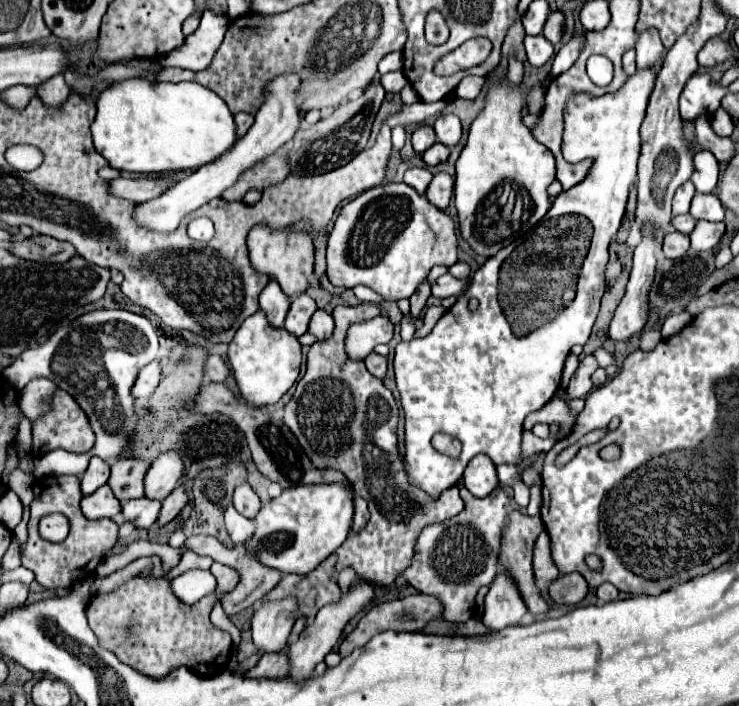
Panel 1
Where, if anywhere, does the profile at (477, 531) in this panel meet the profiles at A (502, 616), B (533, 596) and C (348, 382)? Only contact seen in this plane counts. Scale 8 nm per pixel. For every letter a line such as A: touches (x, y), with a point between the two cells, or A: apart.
A: touches (494, 578)
B: touches (500, 539)
C: touches (434, 524)

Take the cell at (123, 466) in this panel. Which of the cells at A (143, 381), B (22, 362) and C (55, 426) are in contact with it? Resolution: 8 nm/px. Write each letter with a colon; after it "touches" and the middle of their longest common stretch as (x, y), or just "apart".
A: apart
B: touches (122, 458)
C: apart

